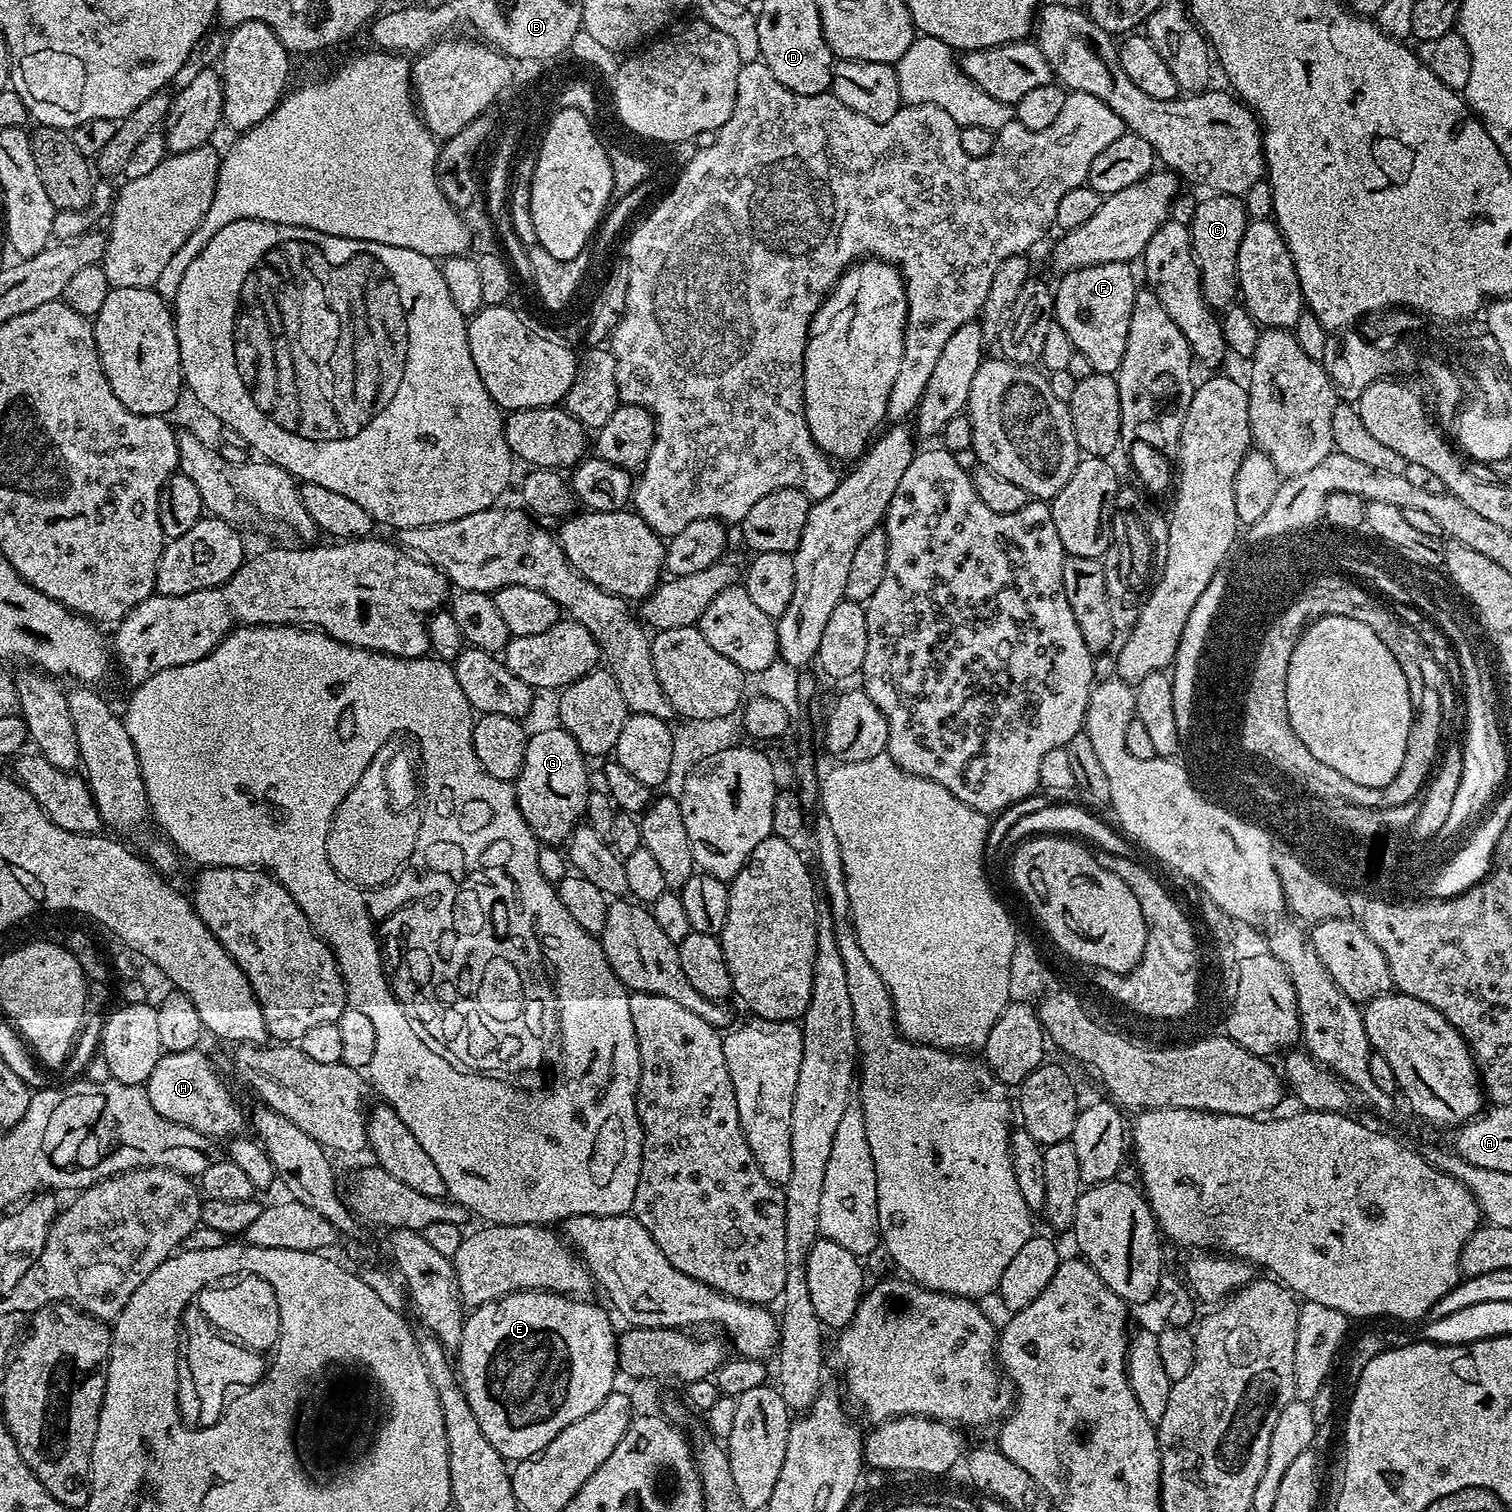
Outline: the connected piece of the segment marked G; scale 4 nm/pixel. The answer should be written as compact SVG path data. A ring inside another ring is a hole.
M553 726L529 735L526 758L522 758L522 770L514 783L518 810L541 845L563 845L581 823L590 791L587 763L584 751L565 728Z

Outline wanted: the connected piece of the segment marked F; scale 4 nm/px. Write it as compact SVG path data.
M1122 260L1091 264L1063 273L1059 277L1060 285L1055 285L1055 323L1070 334L1070 342L1074 342L1078 352L1090 358L1090 366L1094 366L1096 372L1115 374L1122 366L1130 314L1134 310L1134 298L1138 291L1138 283L1132 277L1132 267L1131 263Z

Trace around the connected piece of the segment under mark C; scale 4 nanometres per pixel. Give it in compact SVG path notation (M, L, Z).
M1208 194L1205 197L1200 200L1194 222L1190 226L1192 251L1196 253L1196 263L1200 266L1200 285L1204 291L1204 301L1213 310L1223 310L1238 296L1238 246L1242 246L1242 234L1250 217L1244 209L1243 199L1239 196Z

